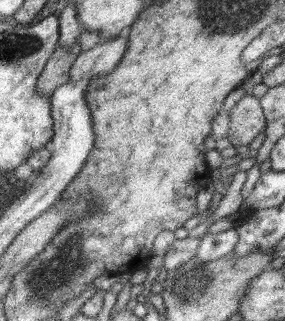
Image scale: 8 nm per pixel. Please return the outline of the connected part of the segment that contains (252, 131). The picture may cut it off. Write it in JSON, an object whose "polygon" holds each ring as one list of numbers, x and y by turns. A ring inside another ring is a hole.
{"polygon":[[251,94,243,95,230,110,229,130,226,138,230,146,245,146,259,132,264,130,266,123,259,99]]}

